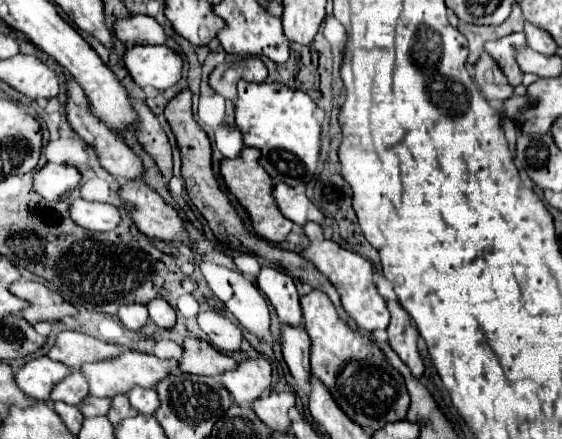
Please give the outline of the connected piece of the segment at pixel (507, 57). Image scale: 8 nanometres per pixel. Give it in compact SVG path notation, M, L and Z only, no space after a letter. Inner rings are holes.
M524 32L508 34L500 40L492 40L486 44L486 52L500 64L500 68L504 70L504 74L512 86L522 84L522 72L520 72L520 66L516 64L516 52L524 46L526 46Z

